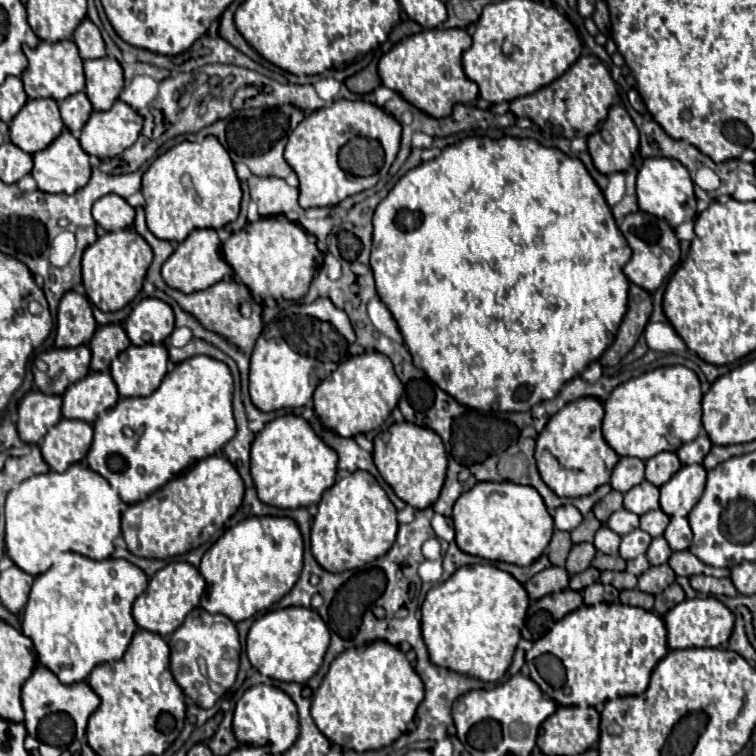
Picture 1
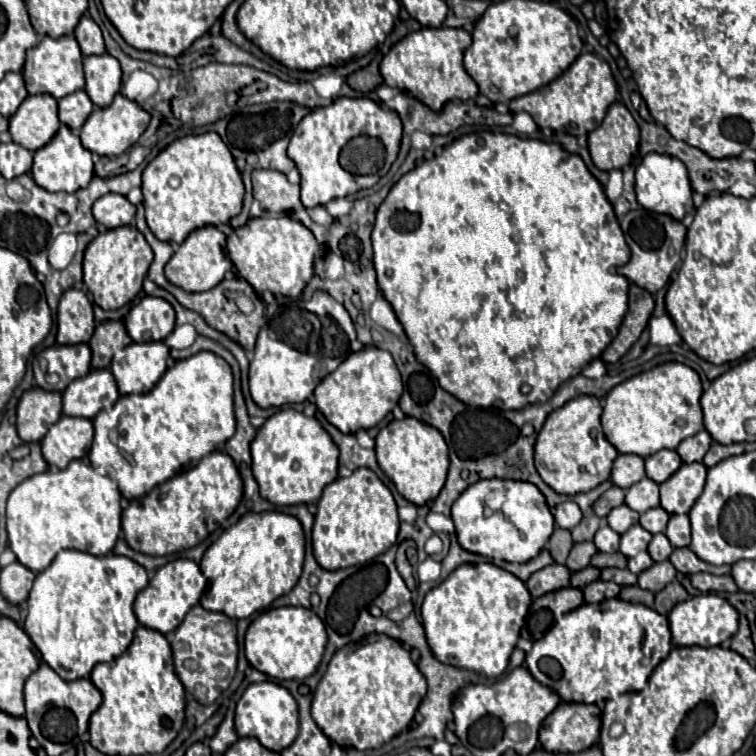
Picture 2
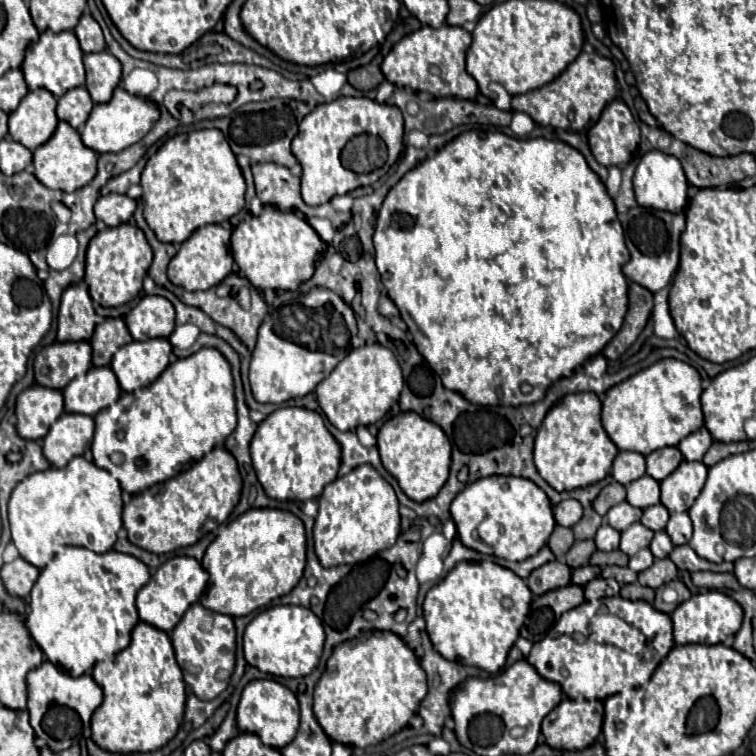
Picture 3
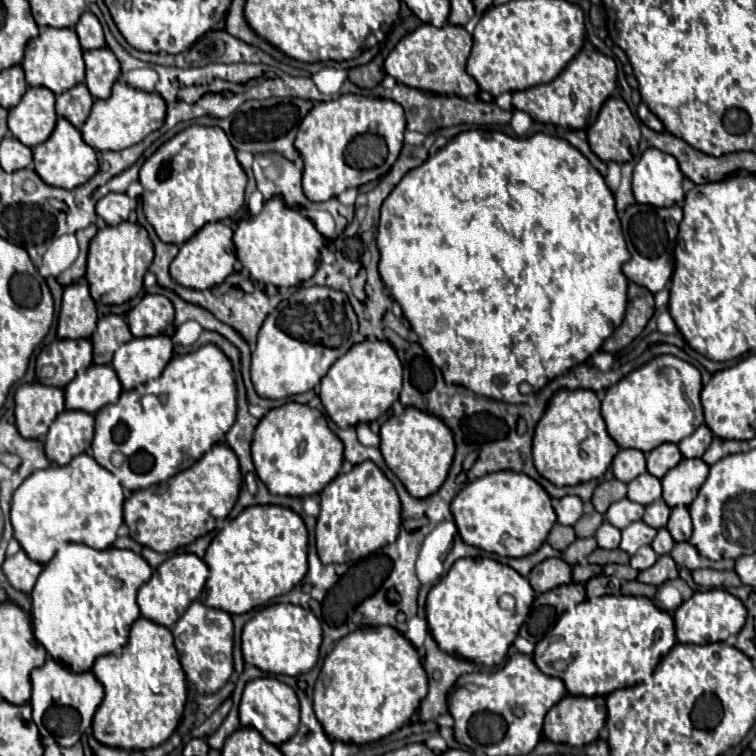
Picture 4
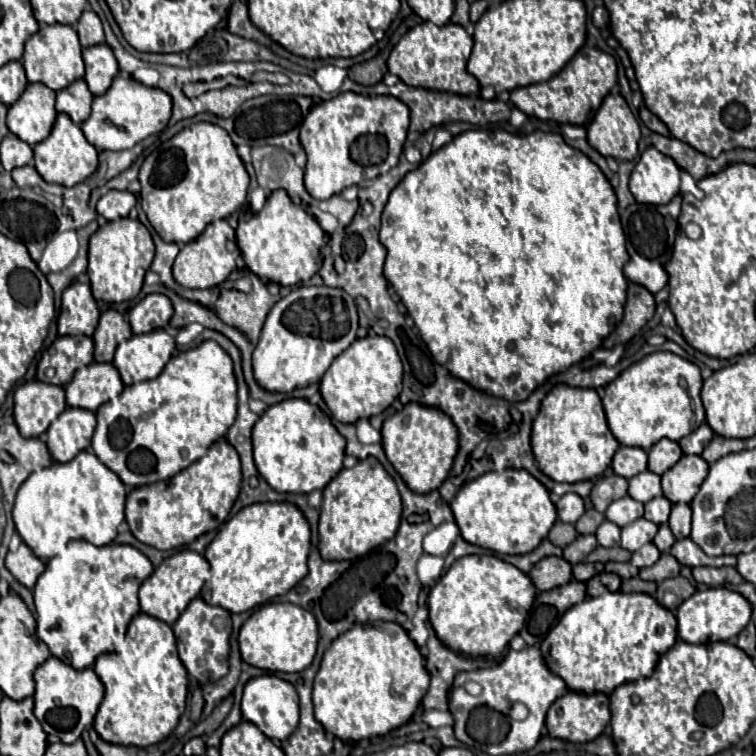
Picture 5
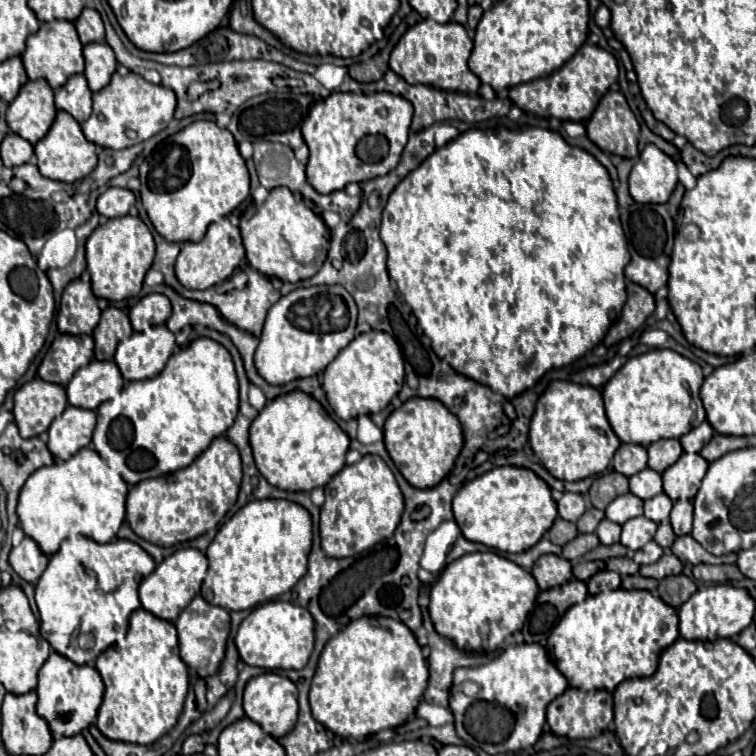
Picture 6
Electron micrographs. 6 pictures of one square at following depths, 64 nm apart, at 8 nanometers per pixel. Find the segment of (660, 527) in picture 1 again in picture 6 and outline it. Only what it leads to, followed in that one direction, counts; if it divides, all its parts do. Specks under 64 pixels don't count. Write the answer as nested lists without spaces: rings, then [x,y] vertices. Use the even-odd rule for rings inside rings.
[[[658,494],[658,496],[644,502],[644,516],[650,518],[652,522],[656,522],[656,524],[668,522],[670,510],[672,510],[672,500],[664,494]]]

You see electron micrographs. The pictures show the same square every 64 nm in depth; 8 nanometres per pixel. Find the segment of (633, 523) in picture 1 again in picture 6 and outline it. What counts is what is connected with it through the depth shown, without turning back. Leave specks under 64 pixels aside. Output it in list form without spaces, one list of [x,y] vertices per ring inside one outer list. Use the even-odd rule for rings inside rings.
[[[622,494],[616,500],[612,500],[606,508],[606,518],[616,522],[616,524],[624,524],[630,518],[636,518],[642,514],[642,500],[636,498],[634,494]]]

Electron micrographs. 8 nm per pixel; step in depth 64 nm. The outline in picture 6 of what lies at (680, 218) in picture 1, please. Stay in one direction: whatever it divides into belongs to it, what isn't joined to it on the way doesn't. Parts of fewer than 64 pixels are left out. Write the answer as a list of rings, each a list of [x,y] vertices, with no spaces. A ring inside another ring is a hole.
[[[646,144],[630,172],[630,194],[640,204],[664,204],[678,184],[676,162],[654,144]]]

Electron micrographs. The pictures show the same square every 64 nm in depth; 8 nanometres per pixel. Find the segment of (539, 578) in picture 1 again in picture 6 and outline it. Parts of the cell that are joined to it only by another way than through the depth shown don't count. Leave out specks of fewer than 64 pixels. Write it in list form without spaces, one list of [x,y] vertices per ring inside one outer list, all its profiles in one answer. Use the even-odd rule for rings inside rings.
[[[546,554],[536,560],[532,568],[532,576],[536,578],[540,590],[548,590],[572,580],[572,566],[562,556]]]

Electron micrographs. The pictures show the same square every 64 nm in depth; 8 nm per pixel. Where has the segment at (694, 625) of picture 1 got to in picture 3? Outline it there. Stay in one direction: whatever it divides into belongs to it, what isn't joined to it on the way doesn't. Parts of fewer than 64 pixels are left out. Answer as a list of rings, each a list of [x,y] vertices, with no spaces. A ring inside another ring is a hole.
[[[710,590],[704,594],[694,594],[690,600],[676,606],[670,618],[676,644],[720,644],[740,630],[742,608],[730,596],[718,590]]]

